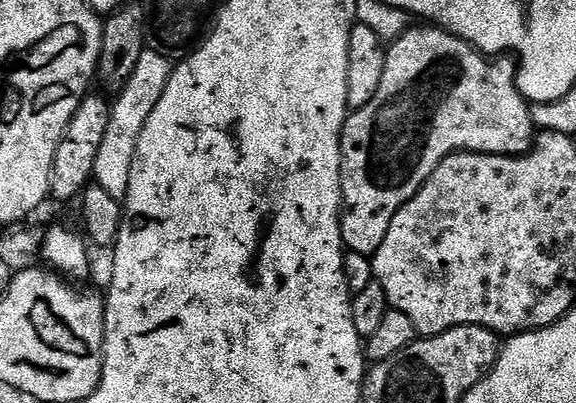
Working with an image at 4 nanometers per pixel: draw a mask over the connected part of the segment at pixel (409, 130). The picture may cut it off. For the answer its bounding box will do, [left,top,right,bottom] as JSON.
[342,25,536,257]

